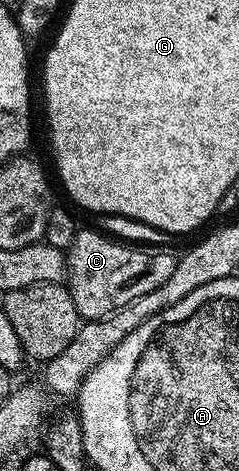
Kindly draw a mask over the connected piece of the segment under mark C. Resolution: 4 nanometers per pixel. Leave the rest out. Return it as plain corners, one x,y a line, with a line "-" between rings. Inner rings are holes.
82,227
75,231
65,254
65,283
83,321
102,320
120,310
120,306
128,306
132,298
140,298
140,294
149,294
156,286
164,286
172,275
176,259
175,253
165,252
162,248
133,248
94,228

